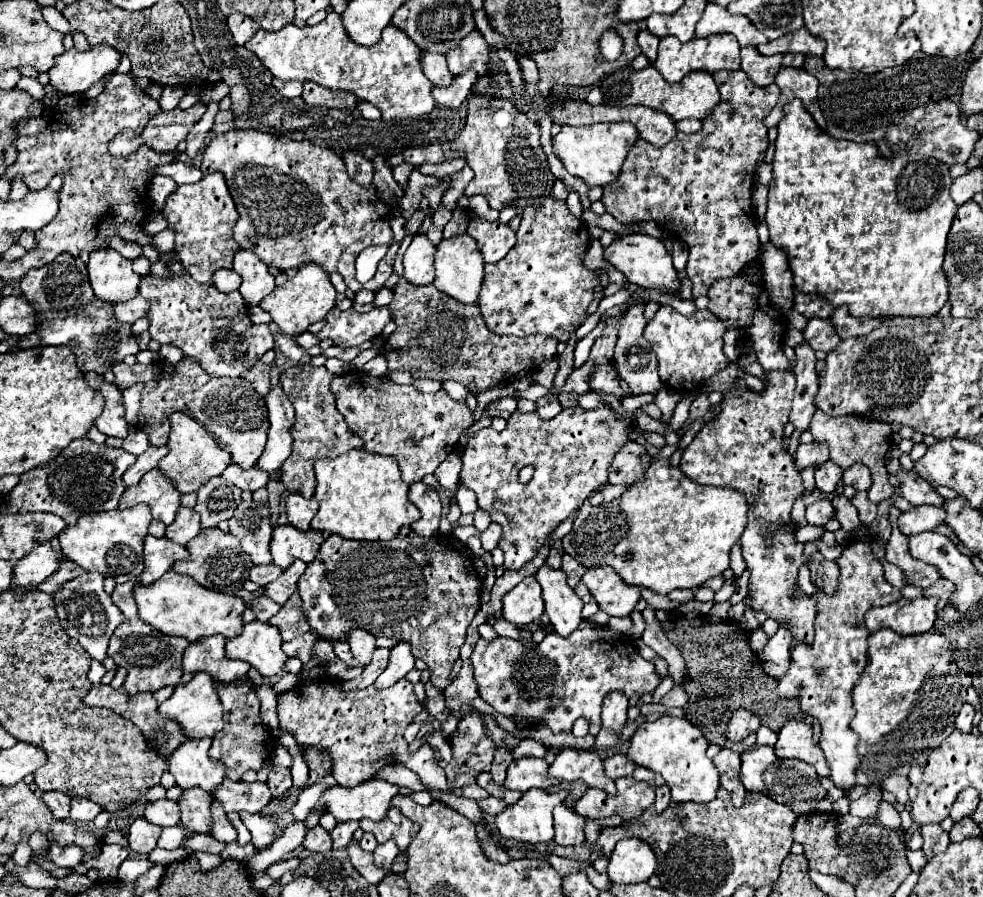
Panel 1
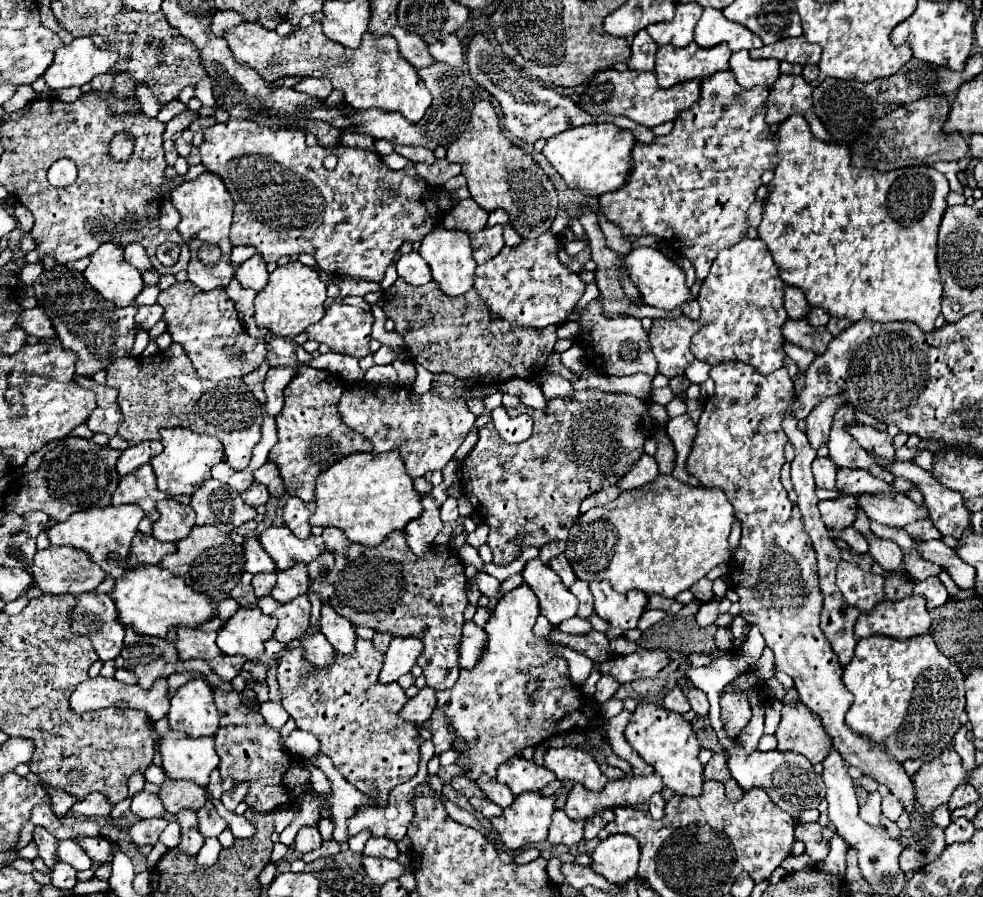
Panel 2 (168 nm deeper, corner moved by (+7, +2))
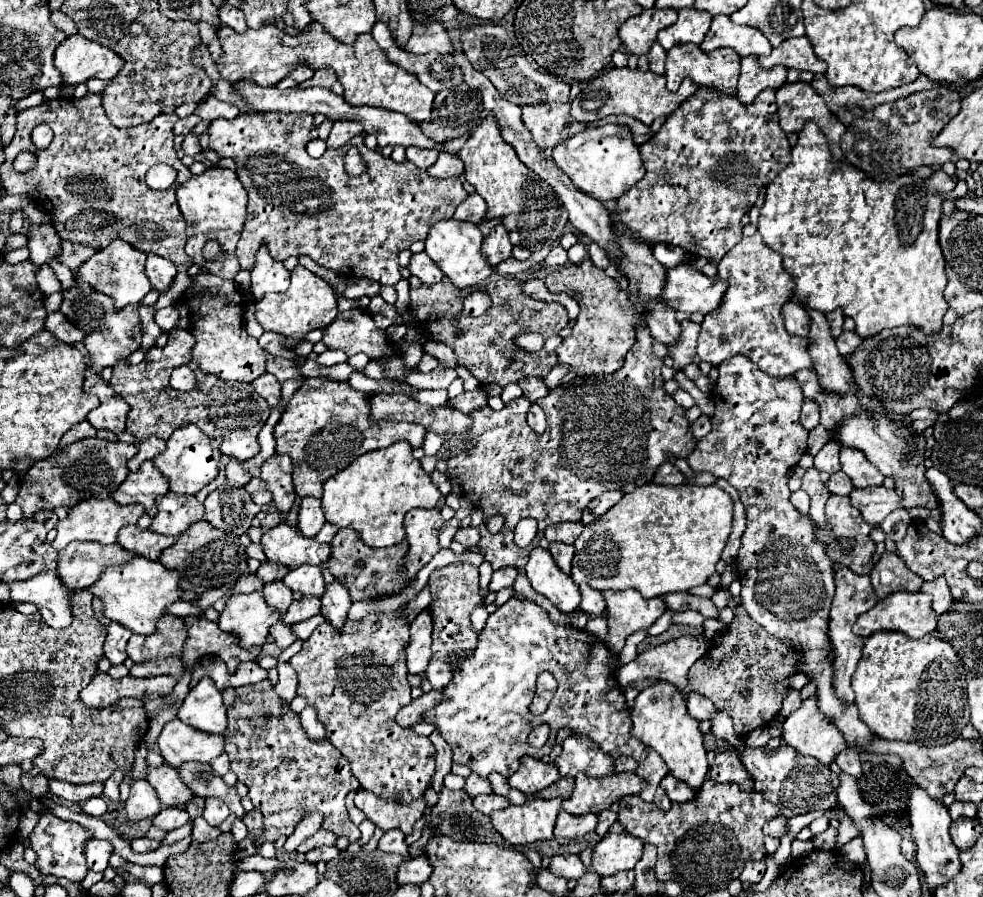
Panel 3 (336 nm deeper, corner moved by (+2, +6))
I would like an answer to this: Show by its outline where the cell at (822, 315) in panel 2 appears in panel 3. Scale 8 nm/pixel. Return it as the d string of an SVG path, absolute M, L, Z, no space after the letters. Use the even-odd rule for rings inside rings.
M836 309L834 313L828 313L828 321L830 321L830 329L832 329L832 335L834 339L842 333L842 325L844 325L844 315L840 309Z

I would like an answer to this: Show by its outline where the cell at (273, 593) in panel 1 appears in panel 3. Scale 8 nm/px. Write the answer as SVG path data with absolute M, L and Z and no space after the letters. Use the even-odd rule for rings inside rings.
M302 565L290 571L284 579L284 585L290 587L292 591L302 591L304 595L314 595L314 597L322 597L326 587L318 565Z

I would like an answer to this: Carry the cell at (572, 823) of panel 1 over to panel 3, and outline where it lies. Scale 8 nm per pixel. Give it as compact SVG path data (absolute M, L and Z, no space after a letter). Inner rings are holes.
M560 811L556 827L554 827L554 835L566 837L566 839L578 839L578 837L594 831L596 823L598 823L598 817L594 813L570 815L566 811Z

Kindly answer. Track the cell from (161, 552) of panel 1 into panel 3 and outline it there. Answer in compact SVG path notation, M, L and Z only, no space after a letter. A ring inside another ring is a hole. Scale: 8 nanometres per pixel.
M128 525L118 533L118 543L126 551L132 551L136 555L156 561L166 547L172 547L176 543L176 537L158 535L148 529L140 529L138 525Z

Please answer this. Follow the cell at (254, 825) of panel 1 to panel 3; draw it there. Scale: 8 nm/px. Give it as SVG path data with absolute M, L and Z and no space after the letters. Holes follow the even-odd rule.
M186 763L180 765L176 771L182 777L182 781L192 789L194 795L202 799L220 797L232 809L232 813L236 813L242 819L244 807L240 803L240 795L236 793L236 787L224 785L224 779L208 763Z

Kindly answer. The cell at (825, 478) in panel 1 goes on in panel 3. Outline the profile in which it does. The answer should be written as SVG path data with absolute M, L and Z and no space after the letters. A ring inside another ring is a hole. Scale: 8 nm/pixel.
M828 441L820 453L814 459L814 465L818 471L826 471L826 473L836 473L840 471L840 461L838 461L838 453L840 453L840 445L834 441Z

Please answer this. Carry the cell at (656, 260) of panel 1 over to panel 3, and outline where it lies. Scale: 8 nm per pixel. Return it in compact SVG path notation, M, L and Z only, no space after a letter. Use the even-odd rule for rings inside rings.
M688 263L668 269L664 301L676 311L700 311L702 315L718 311L724 293L726 281L720 277L706 277L702 271L694 269Z

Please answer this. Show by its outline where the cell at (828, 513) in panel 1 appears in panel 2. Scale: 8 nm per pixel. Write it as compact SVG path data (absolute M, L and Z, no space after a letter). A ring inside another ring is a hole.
M841 495L839 499L819 501L821 519L827 527L833 527L833 529L843 529L853 525L855 507L857 507L857 497L849 497L849 495Z

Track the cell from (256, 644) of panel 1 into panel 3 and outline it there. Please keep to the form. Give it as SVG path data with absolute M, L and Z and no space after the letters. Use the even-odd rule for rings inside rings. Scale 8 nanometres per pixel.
M260 591L232 595L218 619L218 627L226 633L234 633L240 637L242 647L264 645L268 637L268 629L282 619L278 609L270 607Z

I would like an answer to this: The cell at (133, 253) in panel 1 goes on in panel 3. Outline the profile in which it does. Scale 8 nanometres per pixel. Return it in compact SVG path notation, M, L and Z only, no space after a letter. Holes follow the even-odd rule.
M154 253L148 255L146 275L148 275L152 287L154 287L158 293L164 293L164 291L172 285L176 273L178 273L178 269L172 265L172 261L166 261L164 257L158 257L158 255L154 255Z

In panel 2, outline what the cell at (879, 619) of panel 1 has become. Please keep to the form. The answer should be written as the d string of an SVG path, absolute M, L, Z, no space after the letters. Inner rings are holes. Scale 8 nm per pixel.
M911 595L899 601L881 601L869 613L859 615L855 637L887 635L893 639L909 639L927 633L931 615L925 607L925 597Z

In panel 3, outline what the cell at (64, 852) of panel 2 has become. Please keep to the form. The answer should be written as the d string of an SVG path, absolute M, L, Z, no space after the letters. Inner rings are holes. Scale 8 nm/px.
M90 839L86 843L86 861L92 871L104 871L108 867L108 859L112 855L114 847L110 841L100 841L100 839Z

